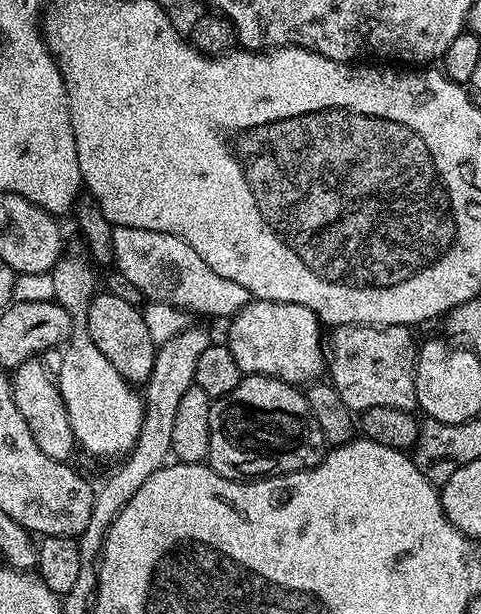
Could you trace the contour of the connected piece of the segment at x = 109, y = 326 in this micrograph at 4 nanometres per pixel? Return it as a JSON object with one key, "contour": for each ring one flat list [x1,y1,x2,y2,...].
{"contour":[[108,291,98,292,88,305,87,330,98,350,129,383,142,384,147,381,153,368,157,343,139,307]]}

